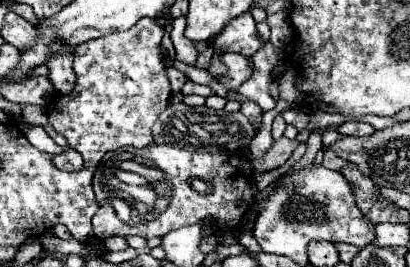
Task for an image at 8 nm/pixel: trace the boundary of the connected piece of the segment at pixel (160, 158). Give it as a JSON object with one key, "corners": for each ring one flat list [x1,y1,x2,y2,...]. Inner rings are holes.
{"corners":[[149,145,149,147,121,147,117,151,105,153,103,161,97,165,97,171,93,175,93,191,97,195,99,211,93,217,93,231,99,239,107,239,113,235,129,237,139,235,145,239,151,237,163,237,169,231,185,225,193,225,203,219,213,219,217,229,231,231,239,229,239,223,249,209,249,203,253,203,253,173,251,163,247,159,239,159,239,155,209,155,209,153,191,153,181,147,169,147,169,145],[119,169,127,169,133,173,139,173,149,179,151,189,155,191,153,201,147,199,135,199,135,211,131,211,131,221,125,223,117,217,111,197,105,191,105,185],[191,179,203,179,211,189,201,195,191,189]]}

